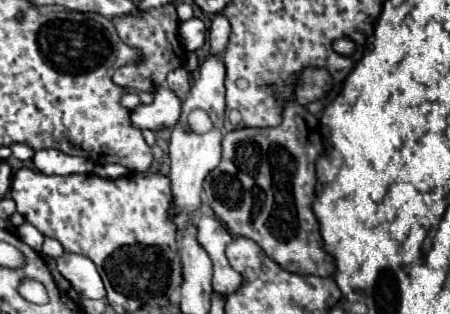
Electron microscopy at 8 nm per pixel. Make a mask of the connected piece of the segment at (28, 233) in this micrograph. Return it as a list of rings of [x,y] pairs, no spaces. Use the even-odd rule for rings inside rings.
[[[23,223],[17,229],[17,235],[21,237],[21,241],[25,241],[29,247],[33,247],[37,253],[41,253],[41,245],[43,245],[43,233],[37,231],[31,223]]]

